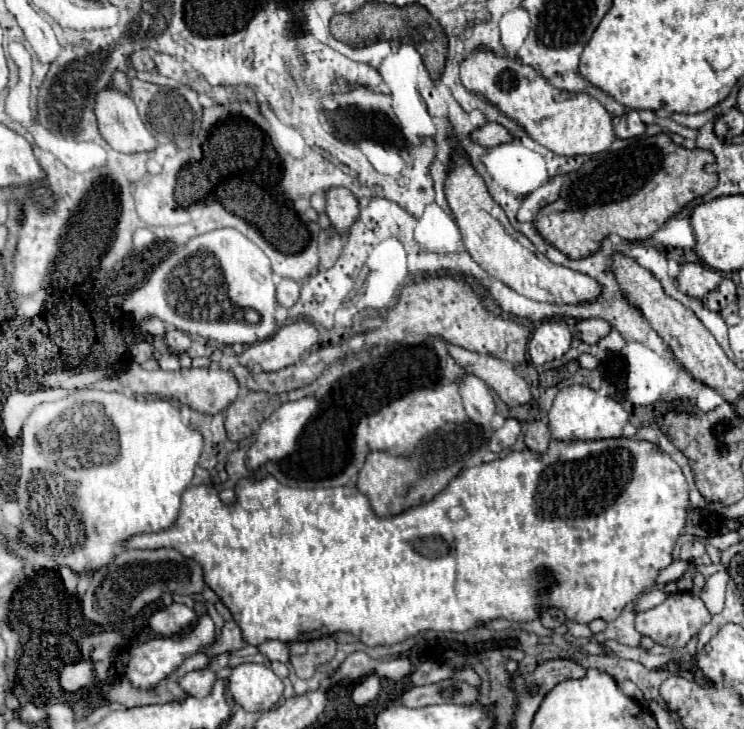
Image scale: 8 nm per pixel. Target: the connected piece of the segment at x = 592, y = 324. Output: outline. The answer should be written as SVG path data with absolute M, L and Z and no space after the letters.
M588 318L588 320L580 320L576 324L578 338L586 344L598 344L598 340L604 338L610 330L612 330L610 322L602 320L602 318Z

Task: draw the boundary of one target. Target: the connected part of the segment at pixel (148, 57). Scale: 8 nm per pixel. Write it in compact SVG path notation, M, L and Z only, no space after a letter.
M136 50L130 54L130 62L134 64L136 70L154 70L154 62L152 62L152 50Z

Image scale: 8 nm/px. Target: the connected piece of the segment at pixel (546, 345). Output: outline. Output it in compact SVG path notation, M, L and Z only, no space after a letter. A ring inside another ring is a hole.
M550 318L536 326L528 354L534 364L544 364L550 360L560 360L572 344L572 330L564 320Z

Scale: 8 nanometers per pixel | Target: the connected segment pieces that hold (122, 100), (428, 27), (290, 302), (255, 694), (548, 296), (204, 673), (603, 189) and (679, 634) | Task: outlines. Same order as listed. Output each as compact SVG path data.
M106 86L96 94L94 100L94 112L98 118L98 128L102 138L118 152L126 152L126 154L134 154L134 152L144 152L144 150L152 150L156 148L156 140L152 138L152 134L148 132L148 128L144 126L144 122L138 116L138 110L134 106L134 102L130 100L128 94Z
M366 2L362 8L350 14L334 14L330 22L330 32L334 38L348 42L352 46L362 46L370 44L374 40L398 40L416 46L416 50L422 54L430 76L436 80L446 62L446 52L448 52L448 38L446 32L442 30L440 22L420 4L408 4L408 6L392 6L384 2Z
M282 280L278 286L276 286L276 298L278 298L278 302L282 304L282 306L294 306L296 304L296 300L298 300L298 296L300 296L300 286L298 286L298 282L294 282L294 280Z
M248 662L232 668L228 690L244 710L266 712L280 700L284 684L268 666Z
M456 146L454 150L454 166L446 176L444 192L468 254L488 274L514 288L518 294L538 302L588 302L588 298L596 298L600 286L596 286L592 278L550 262L522 232L512 228L504 210L490 196L484 178L478 174L462 146Z
M194 670L180 680L180 686L184 686L184 690L188 690L190 696L204 698L212 692L214 682L216 682L216 674L212 670Z
M666 134L634 138L626 148L596 154L580 170L570 172L560 198L536 216L536 228L570 258L586 258L608 234L620 234L624 240L648 240L670 216L716 186L714 162L710 150L686 150Z
M688 592L670 594L660 606L638 612L636 614L636 630L642 636L650 636L656 644L670 646L670 648L684 648L690 638L694 638L704 624L710 622L710 612L706 610L700 598L692 598Z

